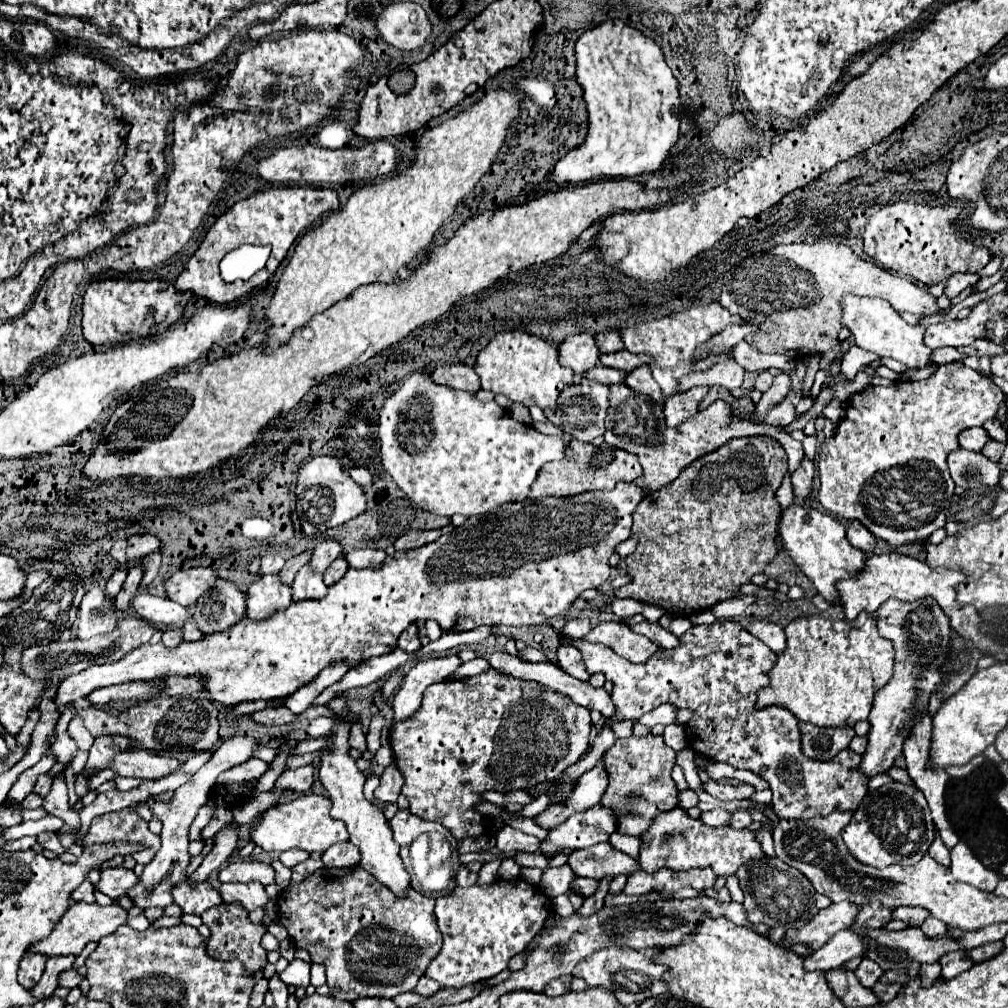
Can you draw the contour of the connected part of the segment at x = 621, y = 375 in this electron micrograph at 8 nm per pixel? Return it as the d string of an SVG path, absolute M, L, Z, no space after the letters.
M597 364L595 368L591 368L591 370L585 372L585 378L597 380L597 382L609 386L609 384L621 384L625 380L625 372L621 372L617 368L607 368L607 366Z

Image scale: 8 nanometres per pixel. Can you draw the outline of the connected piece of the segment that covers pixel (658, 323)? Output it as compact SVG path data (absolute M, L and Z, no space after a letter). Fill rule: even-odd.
M711 302L707 306L693 306L693 308L687 308L681 312L673 312L659 320L625 326L619 330L619 336L629 352L633 352L633 354L647 352L651 356L649 366L653 370L653 378L657 380L657 384L661 386L665 396L673 396L673 394L677 394L677 386L679 386L679 380L683 378L683 374L689 374L695 370L707 370L713 364L729 358L729 356L709 356L703 362L691 364L697 344L703 344L705 340L709 340L709 336L715 336L717 332L721 332L721 328L725 328L729 324L741 324L741 322L743 320L739 316L729 314L729 310L723 308L719 302Z

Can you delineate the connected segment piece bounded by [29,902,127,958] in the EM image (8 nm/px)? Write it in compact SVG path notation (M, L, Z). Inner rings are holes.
M75 902L67 908L67 912L61 916L53 932L41 940L29 946L29 954L43 954L43 956L79 956L81 950L87 946L87 942L99 942L103 936L113 934L121 924L127 922L127 910L117 906L115 902L111 906L99 906L99 904L85 904Z

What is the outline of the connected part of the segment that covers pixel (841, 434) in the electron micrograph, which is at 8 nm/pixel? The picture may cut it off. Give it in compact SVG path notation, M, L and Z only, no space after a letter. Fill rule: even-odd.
M949 362L949 364L939 366L939 370L927 380L919 380L919 382L909 380L909 382L895 382L891 386L869 386L869 388L865 388L857 396L849 398L845 416L839 422L835 434L831 436L829 442L823 442L823 446L821 446L821 452L819 452L819 458L817 458L817 470L819 470L819 482L821 482L817 498L819 498L821 506L825 510L829 510L831 514L835 514L839 520L859 520L871 534L875 534L875 538L881 538L881 540L889 542L891 546L901 546L901 544L919 542L919 540L929 538L933 530L937 530L945 524L945 510L949 508L949 500L951 500L953 490L955 490L955 484L953 484L951 474L947 470L947 454L951 450L959 448L957 436L959 436L961 430L973 428L973 426L983 426L985 420L989 420L997 414L997 406L1001 402L1005 402L1005 396L993 384L993 380L979 376L973 368L967 368L961 362Z

